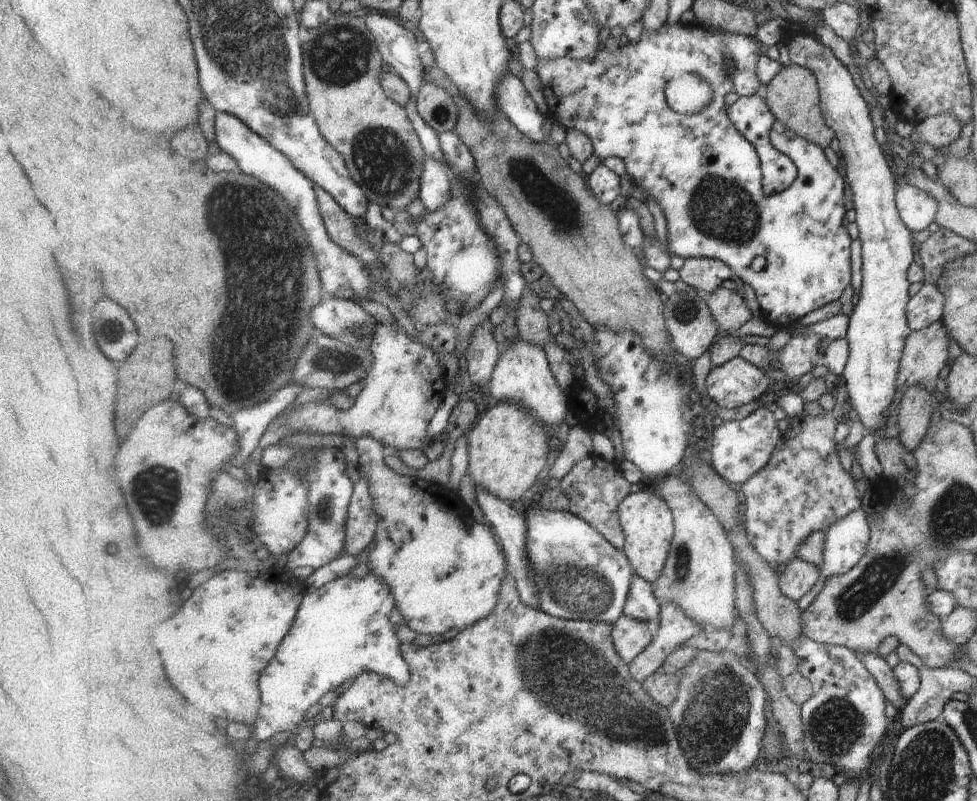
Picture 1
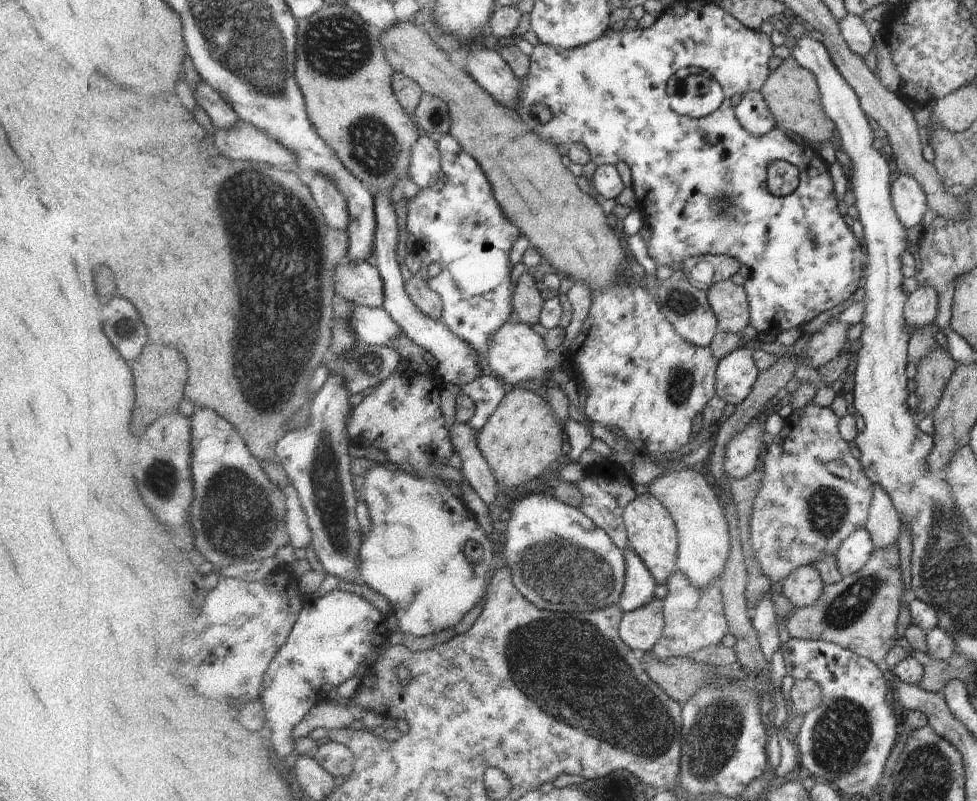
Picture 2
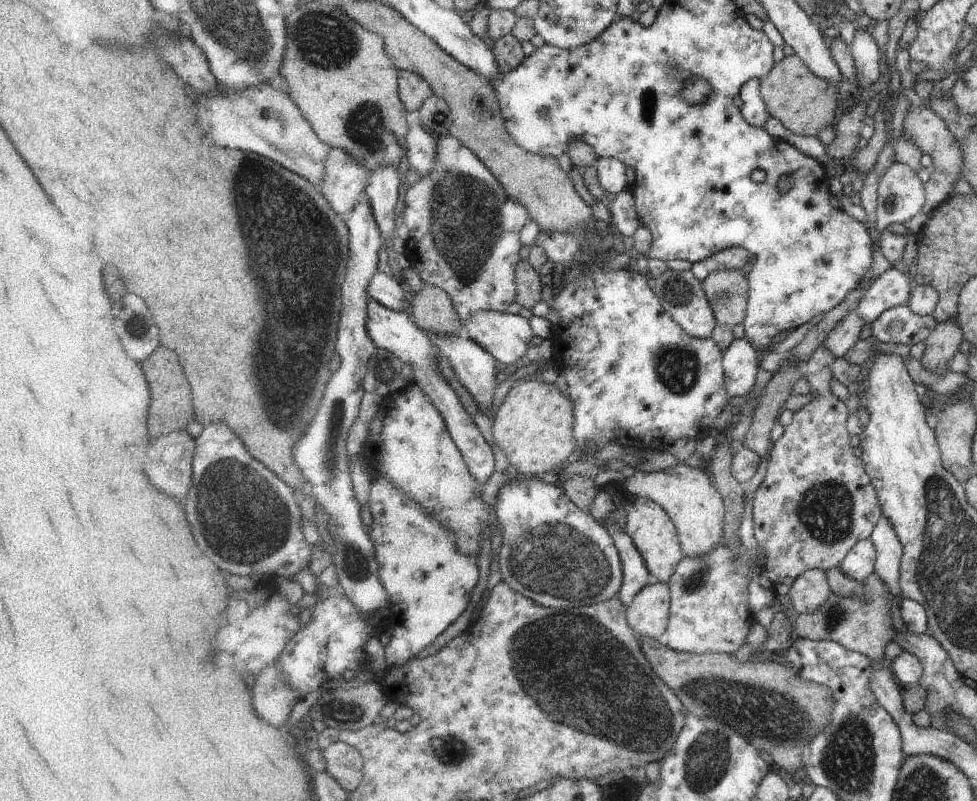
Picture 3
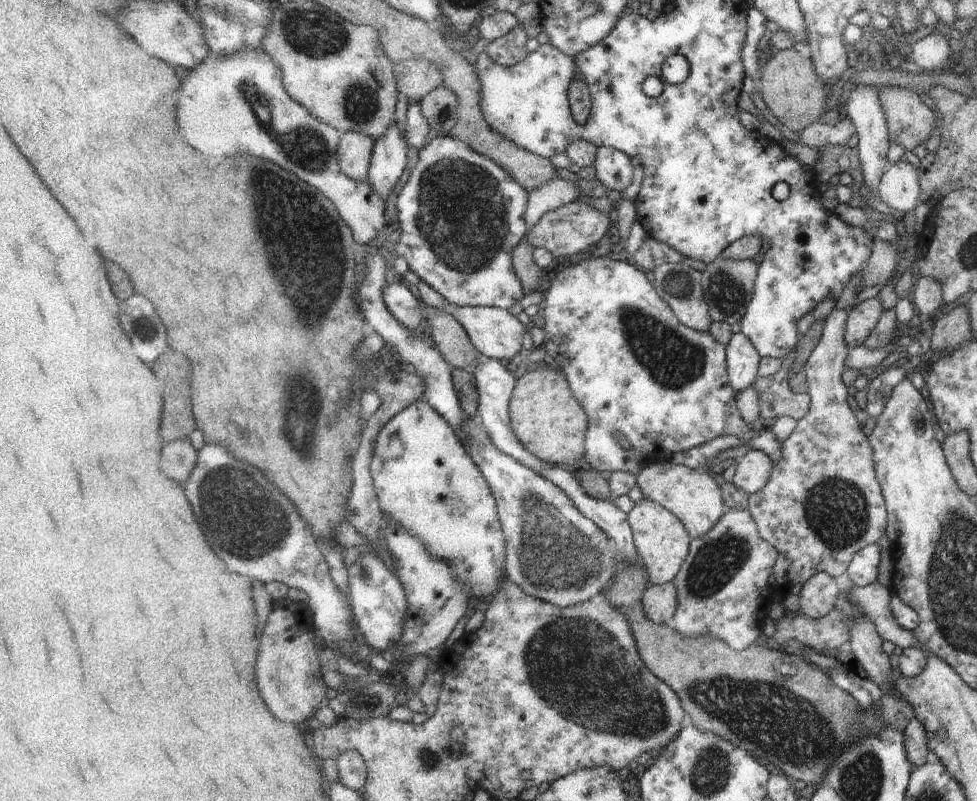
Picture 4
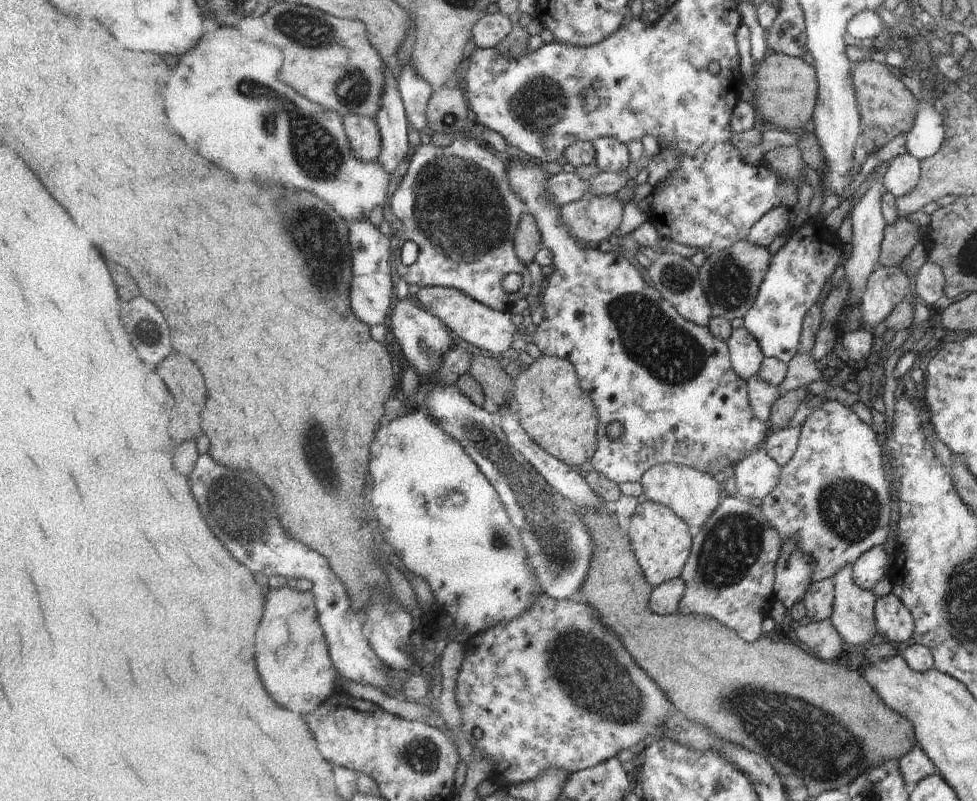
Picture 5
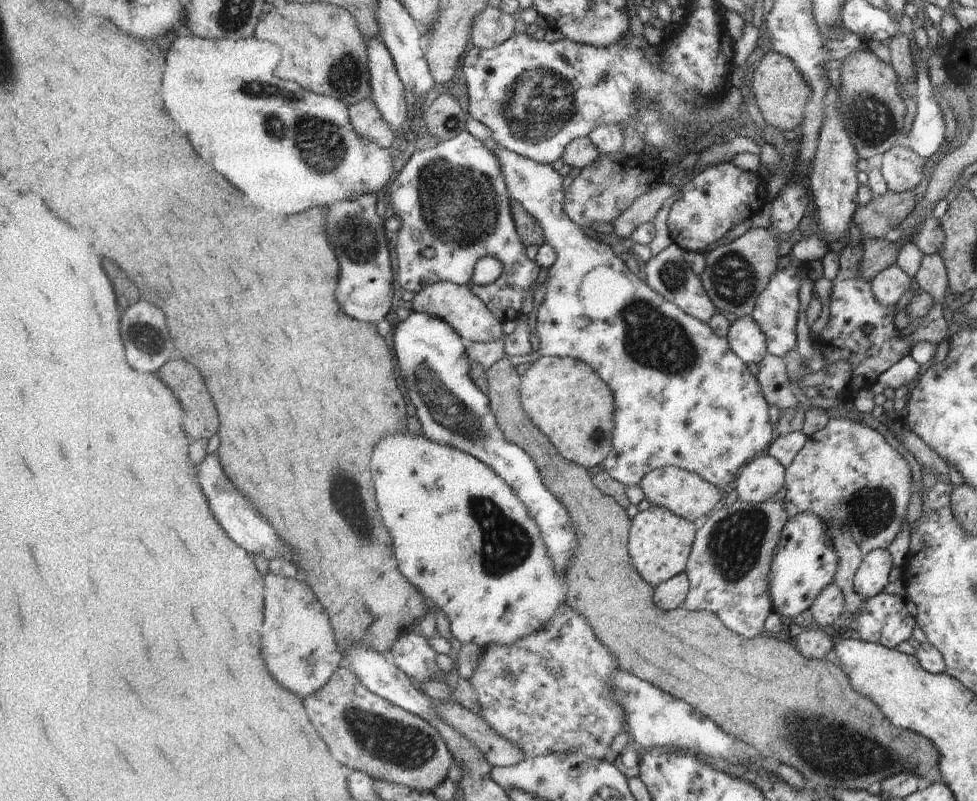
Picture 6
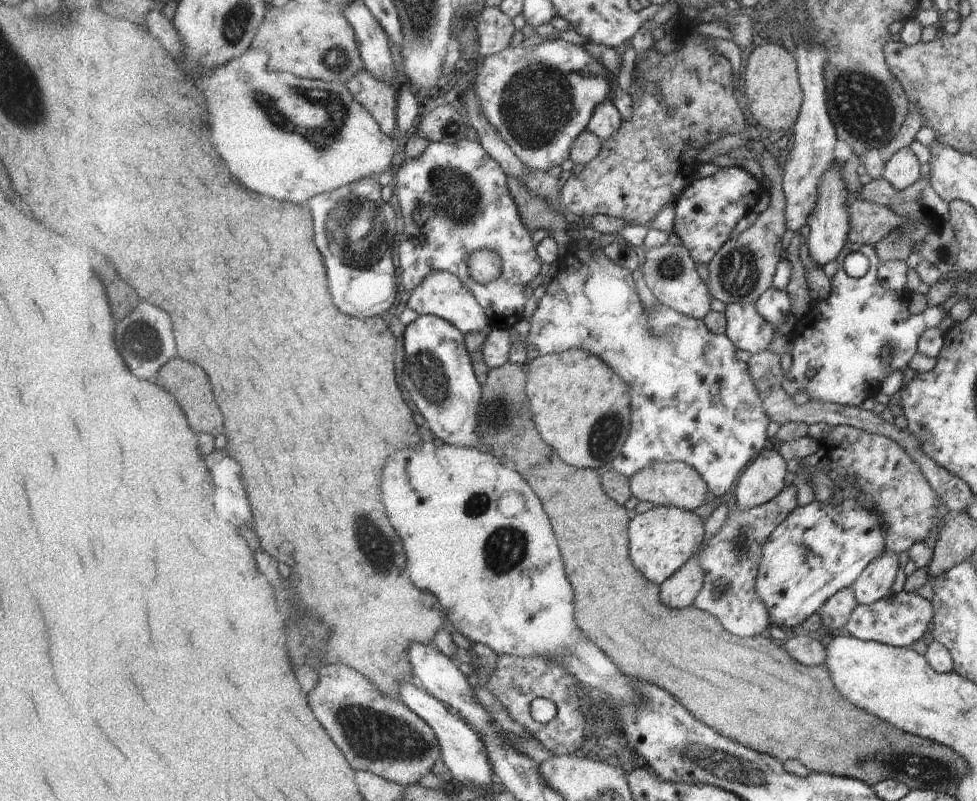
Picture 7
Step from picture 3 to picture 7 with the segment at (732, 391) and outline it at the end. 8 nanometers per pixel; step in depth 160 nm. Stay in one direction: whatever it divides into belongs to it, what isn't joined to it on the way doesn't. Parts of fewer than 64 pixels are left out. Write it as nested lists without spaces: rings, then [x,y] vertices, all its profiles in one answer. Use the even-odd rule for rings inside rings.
[[[753,303],[725,304],[728,325],[726,335],[737,349],[751,355],[769,350],[776,328],[757,310]]]

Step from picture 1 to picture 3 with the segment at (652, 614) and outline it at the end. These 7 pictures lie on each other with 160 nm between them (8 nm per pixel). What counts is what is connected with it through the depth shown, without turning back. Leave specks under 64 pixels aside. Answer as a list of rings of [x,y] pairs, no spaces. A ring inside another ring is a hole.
[[[609,521],[606,527],[624,564],[624,583],[620,590],[620,598],[623,604],[630,607],[634,603],[635,596],[649,584],[651,573],[631,536],[613,521]]]

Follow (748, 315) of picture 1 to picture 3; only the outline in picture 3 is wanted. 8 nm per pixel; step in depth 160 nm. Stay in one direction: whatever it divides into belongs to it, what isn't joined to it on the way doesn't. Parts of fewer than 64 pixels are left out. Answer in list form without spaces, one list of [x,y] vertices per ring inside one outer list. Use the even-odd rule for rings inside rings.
[[[741,270],[713,272],[702,284],[719,323],[733,328],[746,321],[750,286]]]

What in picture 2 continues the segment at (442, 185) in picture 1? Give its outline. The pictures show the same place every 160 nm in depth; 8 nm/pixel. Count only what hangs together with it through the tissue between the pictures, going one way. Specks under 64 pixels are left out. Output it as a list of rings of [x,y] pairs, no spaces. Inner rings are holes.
[[[422,134],[412,150],[410,179],[420,189],[433,188],[443,174],[442,157],[436,137]]]

